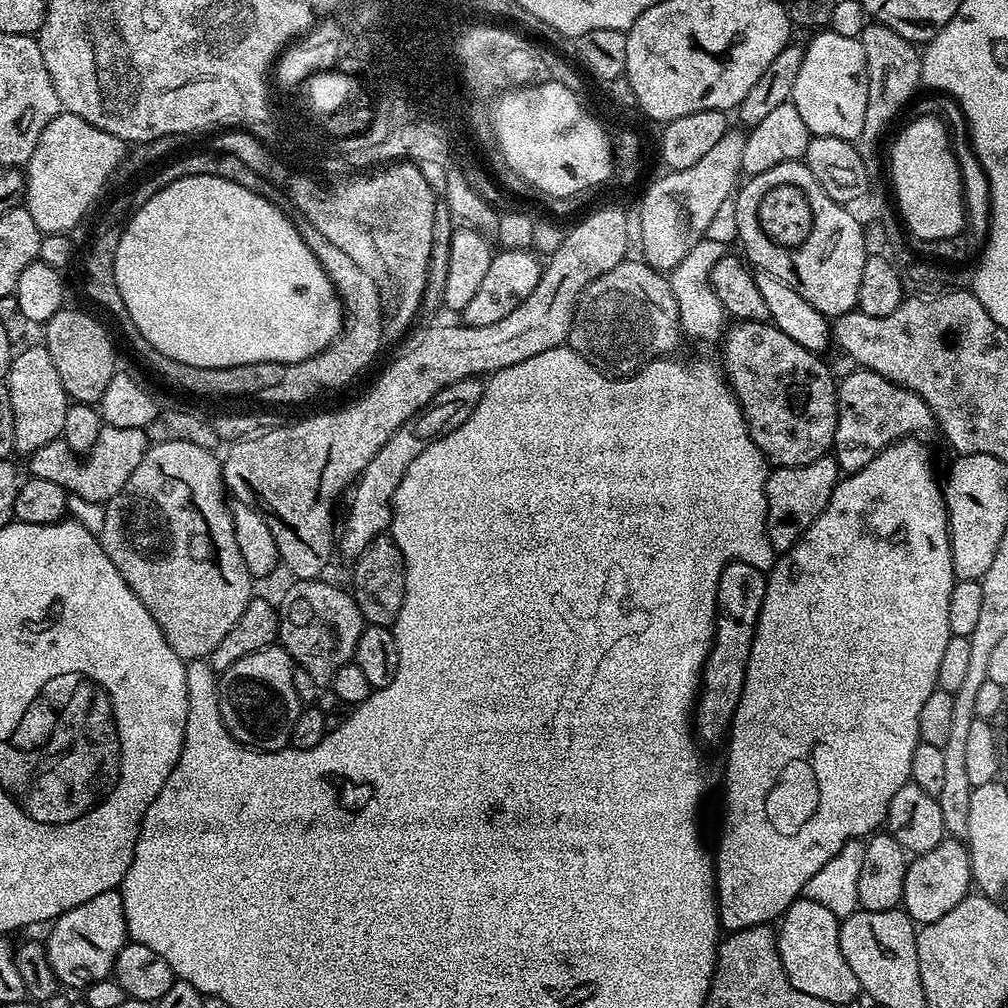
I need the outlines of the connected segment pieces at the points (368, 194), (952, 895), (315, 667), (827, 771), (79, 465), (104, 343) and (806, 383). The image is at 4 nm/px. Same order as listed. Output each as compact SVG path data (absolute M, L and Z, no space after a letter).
M393 162L387 166L381 167L379 170L369 171L367 174L357 175L355 178L349 179L347 182L341 183L340 189L335 192L334 190L325 191L320 189L315 184L315 179L311 175L308 175L305 180L292 180L292 192L296 192L296 200L300 200L300 204L304 204L304 212L311 216L312 220L315 220L315 225L322 230L331 242L334 242L335 246L338 246L339 250L348 254L350 258L357 263L360 271L364 275L368 276L371 280L371 284L376 287L376 293L379 296L379 319L388 328L388 335L397 336L401 341L405 339L406 330L412 324L412 315L415 314L419 308L422 308L424 304L424 287L426 286L426 278L428 277L428 270L434 263L434 257L432 257L432 235L436 232L436 198L438 202L438 196L432 193L433 185L425 178L423 173L415 163L411 162Z
M946 838L937 848L919 853L909 863L904 883L903 911L920 926L938 922L942 914L954 910L954 906L969 895L973 884L972 859L968 857L967 843L960 838Z
M327 579L296 580L288 588L284 601L279 601L279 643L292 655L293 665L310 673L321 686L331 685L342 666L353 663L359 636L366 621L358 610L351 591L327 584Z
M905 438L897 440L890 448L885 448L871 460L866 467L857 472L845 475L837 484L834 494L830 494L830 502L826 502L826 510L814 518L812 525L802 534L802 538L788 552L783 553L772 565L767 573L766 594L762 598L762 610L758 614L756 623L756 633L750 646L750 658L748 666L744 669L744 689L740 695L740 701L736 707L736 713L732 715L730 725L730 735L728 740L728 757L724 760L724 833L720 836L720 841L714 848L714 883L716 886L716 907L720 913L720 927L729 933L737 932L743 928L753 928L759 924L771 925L783 917L784 912L796 900L801 899L806 882L842 850L842 846L847 840L859 840L875 833L876 828L885 823L888 819L888 803L898 790L902 790L904 784L911 781L910 758L914 758L914 750L921 744L920 731L918 730L918 714L922 711L922 706L926 698L930 698L932 692L937 691L938 666L942 663L942 654L946 650L946 642L950 642L953 636L950 630L950 590L956 585L956 571L952 565L952 547L950 546L950 534L948 533L948 508L944 504L944 493L941 485L936 484L936 476L932 473L932 464L928 461L928 452L920 445L921 441L916 438Z
M104 424L98 434L98 442L81 459L77 452L70 450L64 439L51 440L46 446L38 446L28 457L28 476L55 482L68 489L74 496L80 496L90 502L107 505L130 482L130 474L138 470L138 462L146 455L150 447L148 433L142 428L110 426Z
M65 306L48 319L42 332L42 343L47 348L50 358L54 358L54 366L69 397L77 404L99 405L106 385L118 370L116 348L112 345L107 330L94 317L87 316L71 306Z
M771 322L733 323L723 333L723 344L722 371L744 412L750 438L764 457L785 468L806 466L829 455L836 429L838 384L823 359L798 346Z

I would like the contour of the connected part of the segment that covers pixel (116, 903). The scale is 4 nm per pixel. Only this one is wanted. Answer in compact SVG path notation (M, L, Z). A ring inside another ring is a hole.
M119 891L98 894L82 906L74 906L66 914L51 921L46 939L50 966L65 989L83 989L85 986L109 979L113 975L116 956L129 943L128 923L124 917L124 898Z

